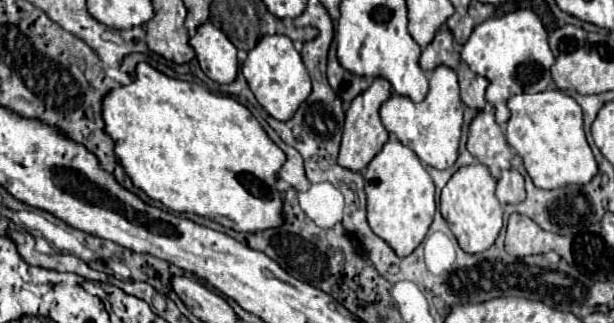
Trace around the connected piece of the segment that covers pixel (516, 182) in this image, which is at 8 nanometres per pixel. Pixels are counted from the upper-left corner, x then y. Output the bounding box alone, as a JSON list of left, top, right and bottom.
[496,170,526,206]

